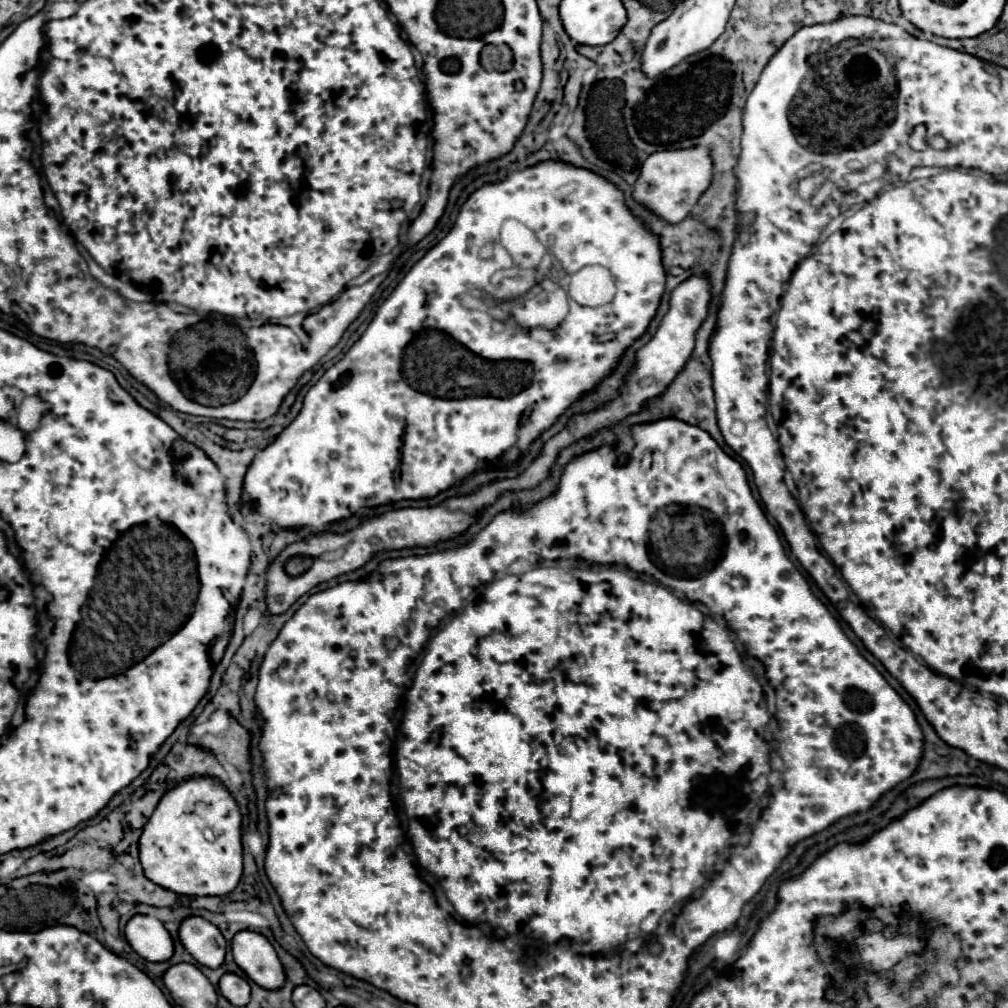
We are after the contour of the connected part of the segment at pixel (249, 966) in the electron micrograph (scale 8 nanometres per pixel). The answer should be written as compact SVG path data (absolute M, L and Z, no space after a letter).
M240 930L232 938L232 954L236 964L262 988L272 990L284 986L286 976L278 954L260 932Z

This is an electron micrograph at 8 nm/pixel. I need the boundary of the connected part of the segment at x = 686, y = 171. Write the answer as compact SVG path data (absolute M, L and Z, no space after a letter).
M692 146L682 150L662 150L650 154L640 170L640 176L634 184L634 198L652 212L656 212L660 218L664 218L670 224L676 224L684 220L700 196L708 190L712 182L712 156L708 146Z

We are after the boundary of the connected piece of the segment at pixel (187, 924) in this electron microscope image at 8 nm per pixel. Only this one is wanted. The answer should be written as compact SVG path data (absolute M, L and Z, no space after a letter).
M188 916L182 920L178 936L198 964L218 968L224 962L226 940L210 920L202 916Z

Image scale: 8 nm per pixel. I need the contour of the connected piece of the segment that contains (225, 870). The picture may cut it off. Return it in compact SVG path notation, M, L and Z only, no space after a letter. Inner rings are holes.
M198 776L180 782L176 788L168 790L154 814L146 822L138 850L144 874L154 884L168 888L176 894L184 896L222 896L236 888L242 876L242 830L240 830L240 808L234 796L224 788L224 784L216 776ZM204 828L214 832L214 840L204 838Z

